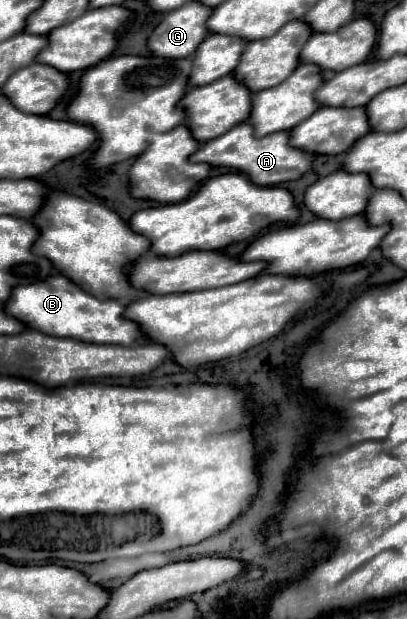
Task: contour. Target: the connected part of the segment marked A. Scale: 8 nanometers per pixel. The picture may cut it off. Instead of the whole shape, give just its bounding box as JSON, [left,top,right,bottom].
[189,123,311,185]

